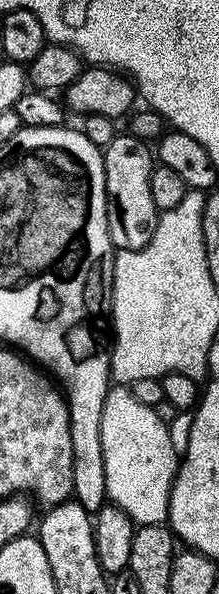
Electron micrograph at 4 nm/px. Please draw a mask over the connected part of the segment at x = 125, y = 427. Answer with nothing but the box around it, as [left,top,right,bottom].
[101,387,179,525]

